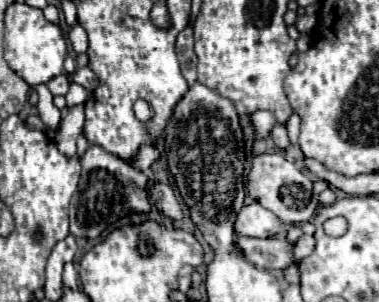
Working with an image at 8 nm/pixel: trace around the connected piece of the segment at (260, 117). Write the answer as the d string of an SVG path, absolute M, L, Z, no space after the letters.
M254 112L252 114L252 124L254 124L254 138L262 140L262 138L266 138L270 134L276 120L274 120L272 112Z

